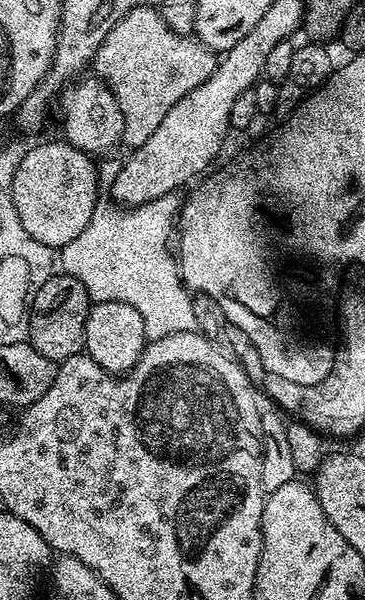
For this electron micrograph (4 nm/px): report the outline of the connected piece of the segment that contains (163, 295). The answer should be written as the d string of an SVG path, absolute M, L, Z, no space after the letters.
M179 192L167 193L158 199L150 199L150 203L142 203L135 207L117 207L115 204L97 204L92 212L90 223L82 231L66 243L59 250L58 265L68 276L78 279L82 287L86 287L89 298L93 302L113 301L114 303L127 303L134 307L138 315L142 315L144 335L148 341L166 339L166 335L179 333L195 333L194 310L192 308L193 294L184 285L180 278L180 266L177 258L168 250L168 240L173 240L174 226L178 221L178 214L182 204Z

